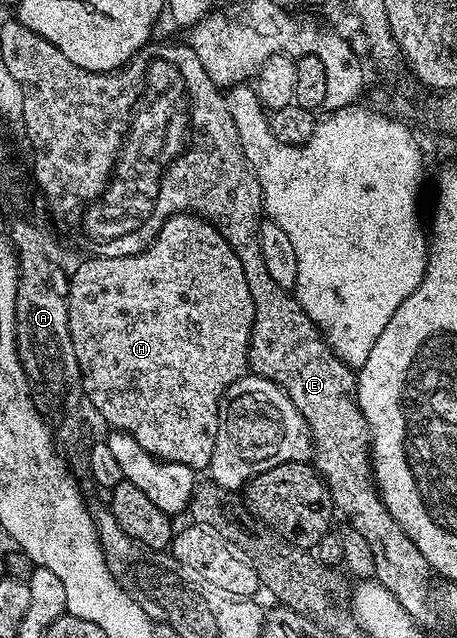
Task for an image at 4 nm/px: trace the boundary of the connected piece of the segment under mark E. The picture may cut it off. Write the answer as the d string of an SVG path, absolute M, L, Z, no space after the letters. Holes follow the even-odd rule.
M192 47L189 51L168 51L168 55L184 55L184 59L180 59L180 67L184 67L183 75L188 75L192 91L196 91L196 151L192 151L188 159L175 159L169 165L169 172L164 175L164 195L168 195L171 200L178 197L185 204L200 203L200 207L204 207L204 211L212 215L212 223L220 223L220 227L224 227L227 243L235 249L238 259L242 261L247 284L250 285L251 299L254 301L254 321L248 346L248 366L251 374L260 375L263 379L269 379L271 383L277 383L288 394L312 434L314 466L324 478L324 484L328 486L333 508L339 514L340 511L344 514L344 519L348 522L345 524L351 530L366 537L371 551L374 552L375 582L383 585L396 598L398 605L406 609L406 613L421 617L420 615L428 611L428 590L432 587L434 572L429 567L426 557L422 557L418 545L410 541L402 525L394 521L390 509L386 509L386 505L380 499L376 476L372 474L368 422L360 412L360 406L356 404L356 375L353 368L348 367L332 352L319 327L312 323L300 302L291 292L282 289L267 272L266 261L263 260L262 247L258 240L262 218L260 186L256 174L252 172L242 153L238 129L234 129L234 117L230 117L228 112L227 98L222 94L221 88L217 87L214 81L210 81L210 73L206 73L202 61L198 61L198 53L194 53ZM192 171L208 171L208 175L192 175Z

